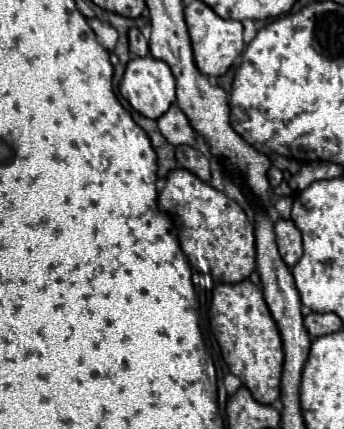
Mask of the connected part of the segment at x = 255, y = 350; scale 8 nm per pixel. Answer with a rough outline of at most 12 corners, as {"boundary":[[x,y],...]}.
{"boundary":[[216,285],[210,323],[258,403],[280,397],[284,353],[262,291]]}

